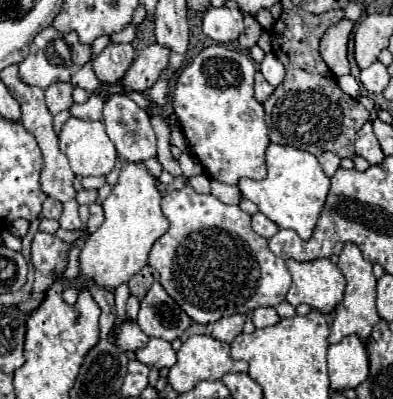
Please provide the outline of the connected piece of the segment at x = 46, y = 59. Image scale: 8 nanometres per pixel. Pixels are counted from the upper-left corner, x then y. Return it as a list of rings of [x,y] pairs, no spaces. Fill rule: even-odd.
[[[52,25],[42,29],[32,45],[30,45],[30,55],[20,63],[20,79],[28,85],[36,85],[40,89],[46,89],[50,83],[56,81],[70,81],[70,77],[90,61],[92,57],[92,47],[90,45],[80,45],[76,33],[60,33]]]

